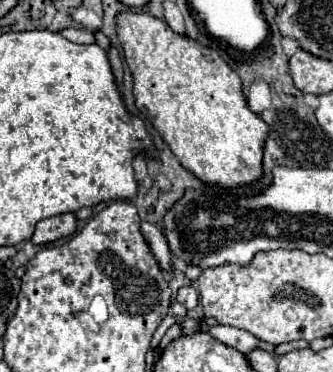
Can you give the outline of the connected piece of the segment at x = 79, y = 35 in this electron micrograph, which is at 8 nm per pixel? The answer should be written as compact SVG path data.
M70 27L70 29L64 29L62 35L64 35L68 41L80 43L80 45L92 45L92 43L96 43L94 33L88 31L88 29L72 29L72 27Z

